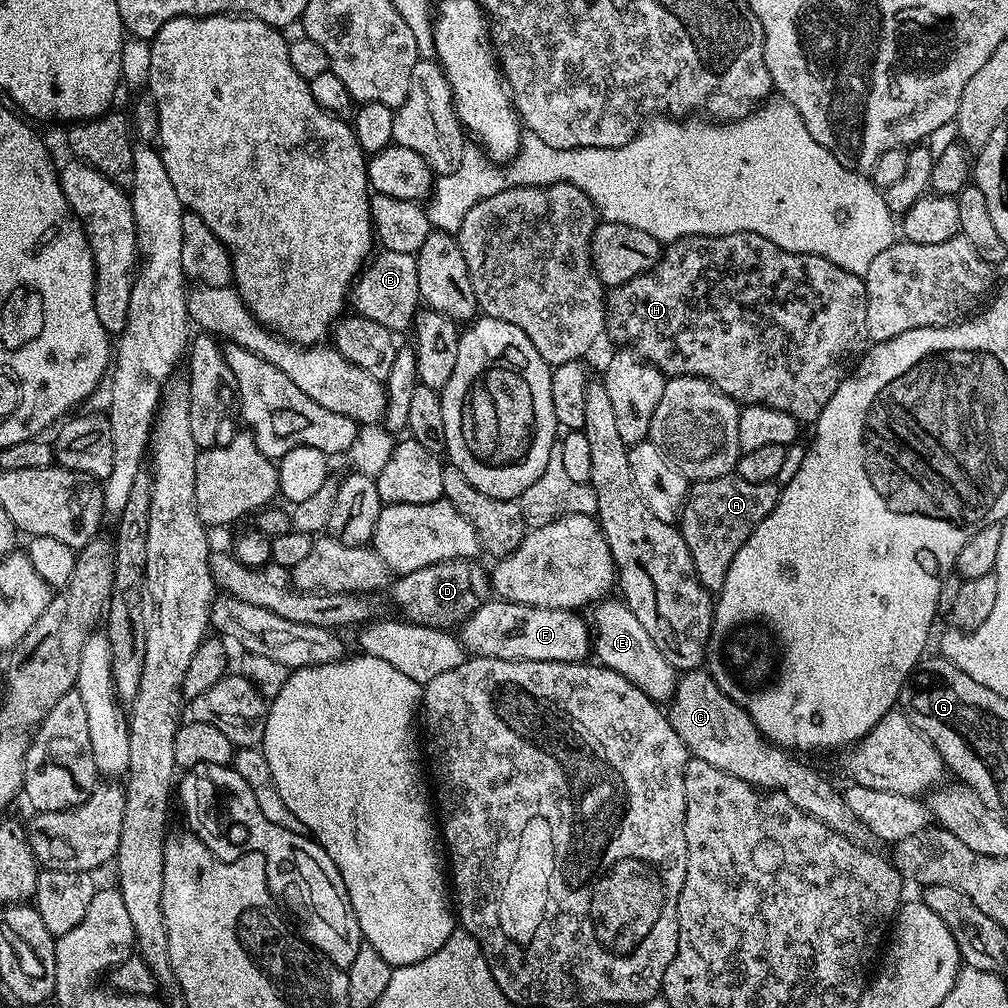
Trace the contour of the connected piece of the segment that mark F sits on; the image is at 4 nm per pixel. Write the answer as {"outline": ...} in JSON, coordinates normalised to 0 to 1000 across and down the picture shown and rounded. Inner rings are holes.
{"outline":[[[487,593],[477,598],[455,620],[454,634],[468,651],[499,655],[549,655],[574,659],[584,654],[589,631],[576,608],[562,603],[531,603]]]}

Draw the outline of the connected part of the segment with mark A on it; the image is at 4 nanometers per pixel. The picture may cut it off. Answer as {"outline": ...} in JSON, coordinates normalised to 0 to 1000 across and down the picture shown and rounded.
{"outline":[[[729,470],[692,476],[684,483],[683,495],[675,505],[673,523],[687,551],[695,581],[707,589],[713,588],[724,558],[728,558],[744,530],[770,504],[775,487],[775,481],[770,478],[740,478]]]}

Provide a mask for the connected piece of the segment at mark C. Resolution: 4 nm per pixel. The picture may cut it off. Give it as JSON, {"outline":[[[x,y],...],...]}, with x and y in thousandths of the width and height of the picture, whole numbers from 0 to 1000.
{"outline":[[[680,666],[672,674],[671,688],[665,695],[665,701],[661,706],[663,715],[689,753],[704,756],[704,760],[712,760],[712,764],[728,768],[728,772],[736,772],[749,782],[774,786],[800,808],[812,812],[825,823],[831,823],[831,827],[847,834],[858,828],[857,816],[850,812],[847,804],[843,804],[843,800],[839,800],[831,782],[829,786],[828,780],[819,771],[793,758],[784,751],[787,749],[781,748],[767,735],[758,733],[746,711],[706,676],[701,666]]]}

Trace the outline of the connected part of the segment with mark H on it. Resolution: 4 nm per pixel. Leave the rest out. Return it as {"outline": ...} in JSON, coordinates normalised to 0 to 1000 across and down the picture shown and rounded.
{"outline":[[[729,230],[719,234],[678,234],[675,238],[666,239],[656,249],[655,259],[644,270],[633,272],[625,276],[625,280],[608,285],[602,291],[601,321],[606,328],[607,325],[611,328],[613,336],[619,337],[615,339],[635,337],[635,352],[658,369],[660,374],[695,373],[735,403],[755,401],[768,407],[780,407],[780,411],[795,419],[809,419],[813,414],[819,399],[827,395],[827,387],[833,385],[863,341],[859,327],[859,284],[856,273],[835,268],[835,264],[810,254],[807,250],[776,248],[768,244],[764,236],[756,236],[756,232],[747,230]]]}

